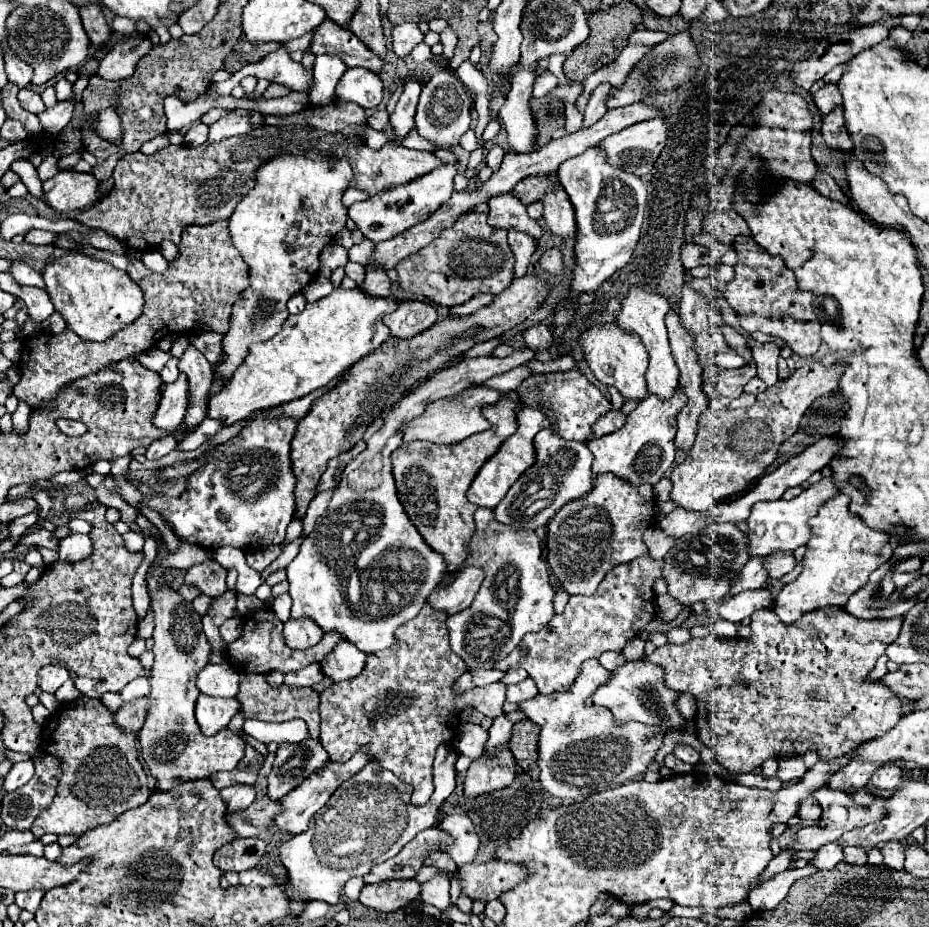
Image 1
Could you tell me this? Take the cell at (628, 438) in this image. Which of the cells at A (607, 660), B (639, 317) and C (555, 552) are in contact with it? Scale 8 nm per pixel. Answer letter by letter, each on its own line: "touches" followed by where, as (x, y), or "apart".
A: apart
B: touches (664, 400)
C: touches (623, 480)

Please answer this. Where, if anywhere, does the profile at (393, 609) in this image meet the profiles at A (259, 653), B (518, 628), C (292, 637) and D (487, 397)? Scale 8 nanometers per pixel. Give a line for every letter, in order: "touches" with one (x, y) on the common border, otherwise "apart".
A: touches (275, 617)
B: apart
C: touches (309, 620)
D: touches (432, 401)

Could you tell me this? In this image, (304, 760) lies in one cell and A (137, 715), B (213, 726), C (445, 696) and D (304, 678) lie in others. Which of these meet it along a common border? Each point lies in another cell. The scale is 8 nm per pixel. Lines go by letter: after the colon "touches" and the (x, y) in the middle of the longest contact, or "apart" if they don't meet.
A: apart
B: apart
C: touches (324, 749)
D: apart

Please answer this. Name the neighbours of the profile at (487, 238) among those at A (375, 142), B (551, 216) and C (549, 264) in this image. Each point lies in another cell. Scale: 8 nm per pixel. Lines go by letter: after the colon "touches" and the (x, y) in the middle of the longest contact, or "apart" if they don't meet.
A: apart
B: apart
C: apart

